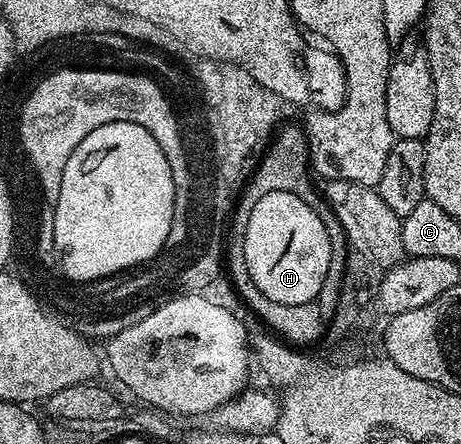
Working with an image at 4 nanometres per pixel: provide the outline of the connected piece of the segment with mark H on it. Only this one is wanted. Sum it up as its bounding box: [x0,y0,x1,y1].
[245,191,330,305]

